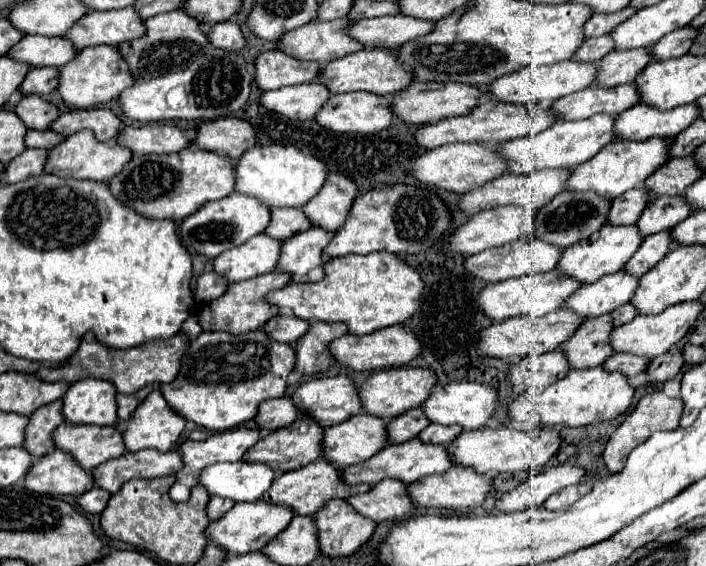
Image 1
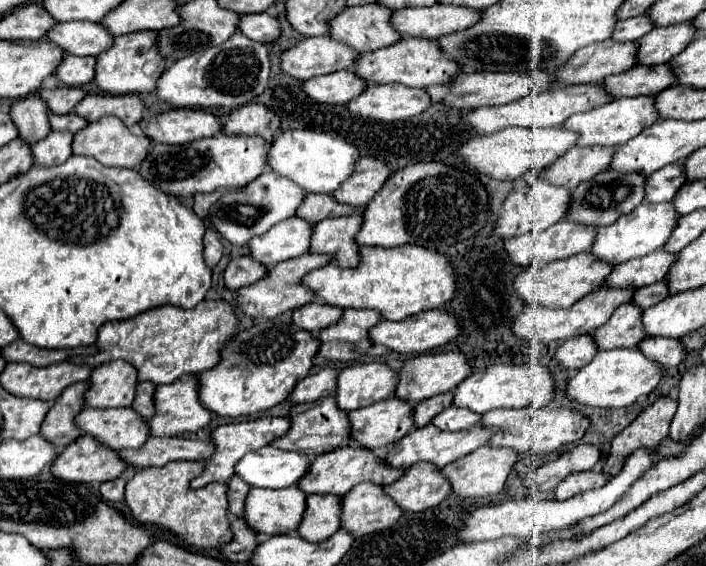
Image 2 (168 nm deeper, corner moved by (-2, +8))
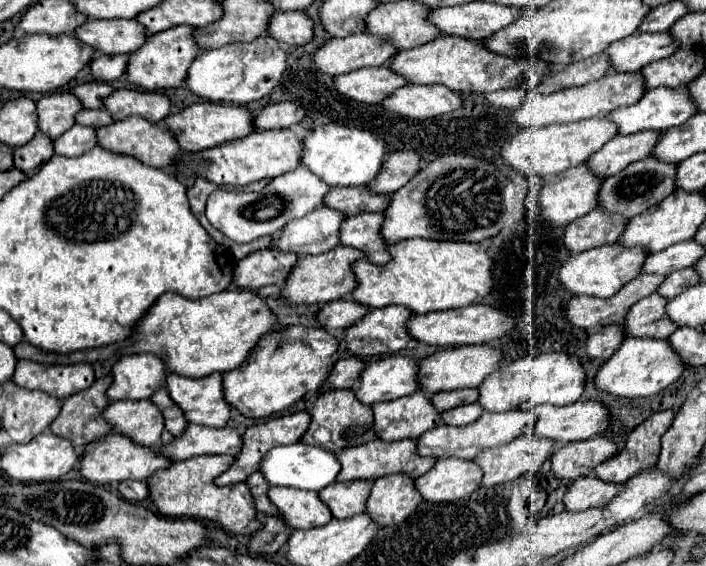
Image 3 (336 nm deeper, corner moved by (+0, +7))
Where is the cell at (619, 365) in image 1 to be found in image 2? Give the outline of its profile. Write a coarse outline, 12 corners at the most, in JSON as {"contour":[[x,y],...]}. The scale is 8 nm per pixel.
{"contour":[[649,337],[637,347],[663,367],[689,355],[681,339]]}

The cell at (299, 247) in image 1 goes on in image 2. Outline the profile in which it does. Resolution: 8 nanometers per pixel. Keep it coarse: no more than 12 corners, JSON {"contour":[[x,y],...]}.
{"contour":[[361,215],[329,217],[315,225],[311,253],[339,267],[361,263],[355,235]]}

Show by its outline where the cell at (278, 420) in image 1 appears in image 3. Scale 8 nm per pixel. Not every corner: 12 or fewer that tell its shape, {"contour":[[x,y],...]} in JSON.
{"contour":[[359,358],[333,364],[323,386],[353,388],[365,362]]}

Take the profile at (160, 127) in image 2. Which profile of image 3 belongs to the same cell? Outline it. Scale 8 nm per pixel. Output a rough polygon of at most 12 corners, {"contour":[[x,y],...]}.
{"contour":[[197,102],[163,120],[199,152],[255,130],[245,108]]}

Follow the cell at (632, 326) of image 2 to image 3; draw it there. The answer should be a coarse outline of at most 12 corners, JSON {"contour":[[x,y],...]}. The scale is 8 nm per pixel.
{"contour":[[651,294],[633,304],[621,324],[625,336],[655,340],[677,328],[667,300]]}

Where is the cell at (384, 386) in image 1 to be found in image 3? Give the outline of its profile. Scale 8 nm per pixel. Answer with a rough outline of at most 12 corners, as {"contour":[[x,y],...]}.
{"contour":[[487,344],[439,350],[419,362],[425,394],[477,388],[497,370]]}

